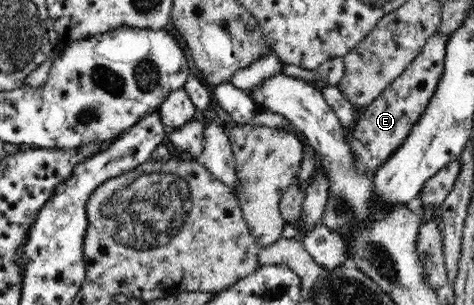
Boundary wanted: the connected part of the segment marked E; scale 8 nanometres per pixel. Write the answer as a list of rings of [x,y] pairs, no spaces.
[[[436,34],[427,39],[427,44],[419,55],[394,79],[368,106],[361,117],[357,117],[355,127],[349,130],[349,144],[355,152],[355,162],[361,170],[367,168],[373,174],[376,169],[406,140],[411,127],[423,115],[433,97],[443,71],[447,53],[447,35]]]

